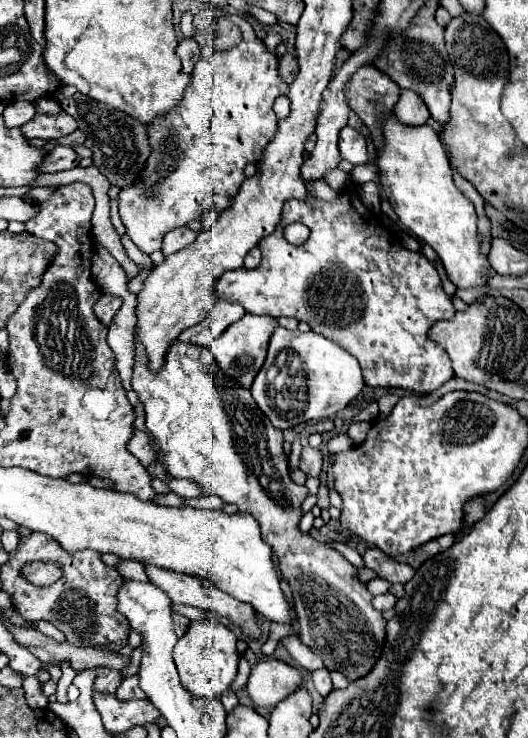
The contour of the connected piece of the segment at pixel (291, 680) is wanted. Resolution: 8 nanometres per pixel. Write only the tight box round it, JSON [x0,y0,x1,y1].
[246,658,304,708]

